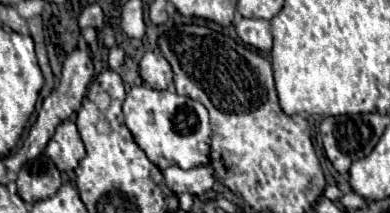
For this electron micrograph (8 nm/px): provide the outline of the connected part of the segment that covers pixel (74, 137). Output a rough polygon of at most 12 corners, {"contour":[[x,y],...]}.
{"contour":[[64,120],[46,146],[62,172],[86,156],[72,120]]}

